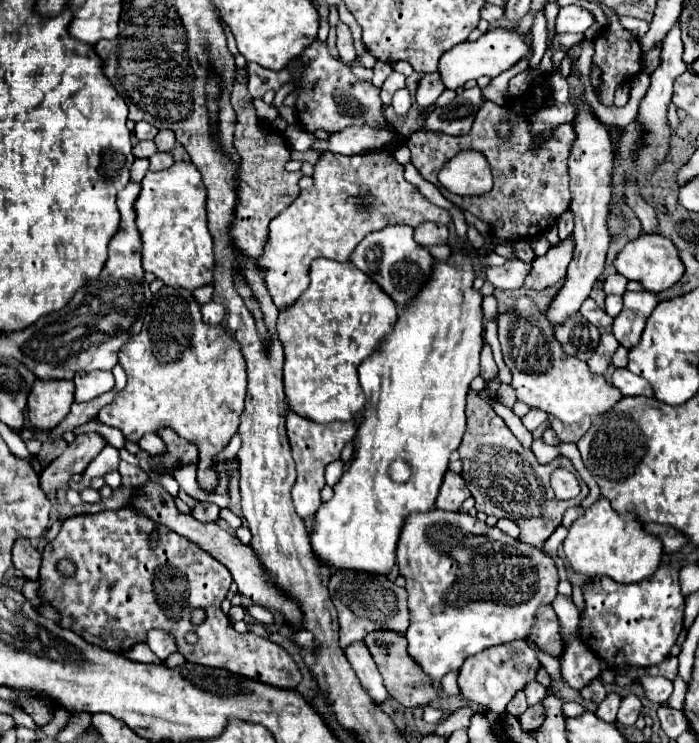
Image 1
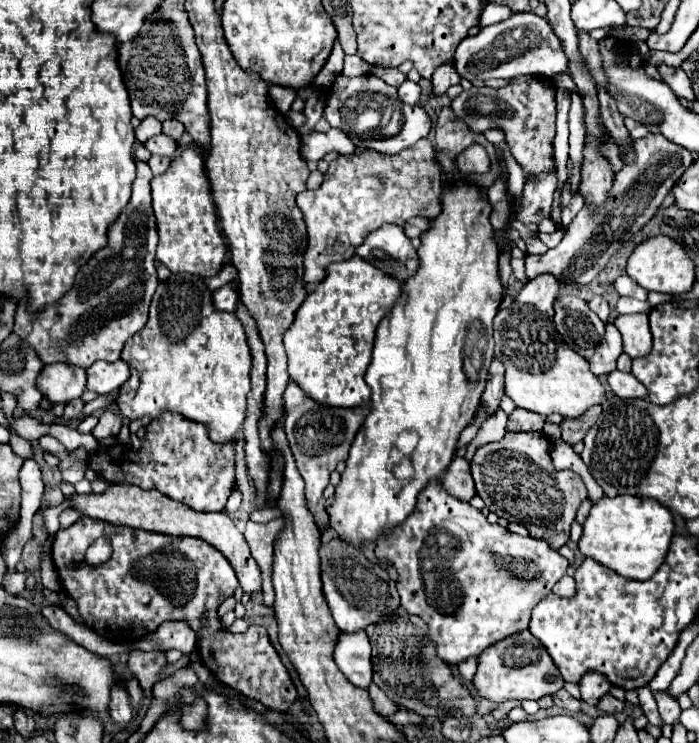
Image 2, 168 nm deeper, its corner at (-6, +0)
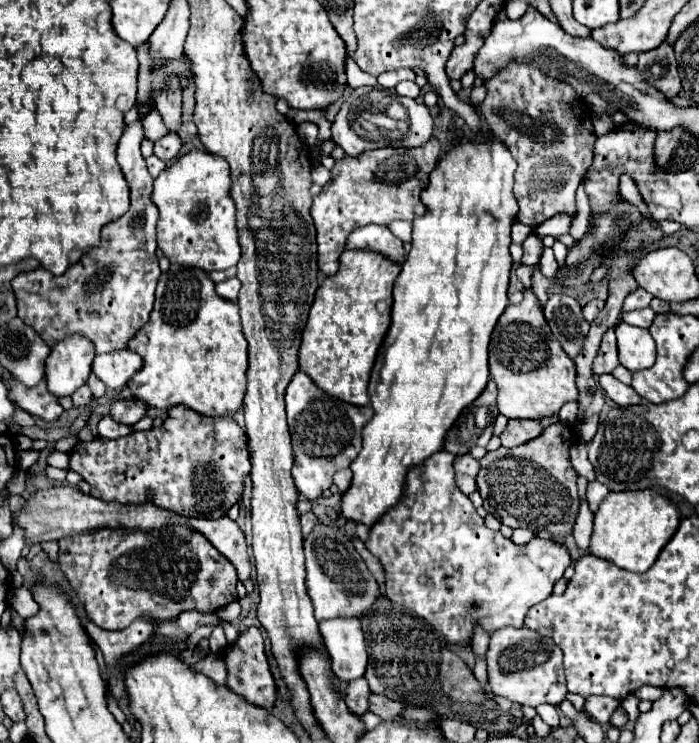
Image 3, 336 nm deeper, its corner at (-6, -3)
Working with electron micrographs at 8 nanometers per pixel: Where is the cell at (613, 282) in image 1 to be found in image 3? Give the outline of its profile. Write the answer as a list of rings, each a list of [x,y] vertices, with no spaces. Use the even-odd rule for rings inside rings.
[[[634,289],[634,293],[630,293],[626,299],[624,299],[624,307],[622,307],[622,311],[630,311],[630,309],[644,309],[644,307],[648,307],[650,305],[650,301],[652,301],[652,295],[648,293],[648,291],[644,291],[644,289]]]

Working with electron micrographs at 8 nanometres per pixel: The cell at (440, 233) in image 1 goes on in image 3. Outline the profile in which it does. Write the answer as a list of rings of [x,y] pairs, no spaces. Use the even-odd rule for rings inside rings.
[[[392,221],[388,225],[394,235],[398,235],[404,243],[412,241],[412,221]]]

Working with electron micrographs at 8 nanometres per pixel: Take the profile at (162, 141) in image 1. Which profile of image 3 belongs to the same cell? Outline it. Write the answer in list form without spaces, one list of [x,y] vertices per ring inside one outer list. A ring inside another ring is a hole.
[[[170,77],[168,87],[156,99],[156,109],[160,111],[160,115],[162,115],[164,123],[168,125],[168,129],[174,131],[174,133],[178,133],[180,117],[182,117],[182,93],[180,93],[176,81],[178,79]]]

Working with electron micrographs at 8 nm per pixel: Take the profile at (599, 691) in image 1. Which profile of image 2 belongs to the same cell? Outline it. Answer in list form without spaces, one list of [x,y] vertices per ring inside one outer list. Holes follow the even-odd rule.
[[[606,694],[606,698],[602,698],[602,702],[598,704],[598,708],[604,712],[604,714],[620,714],[624,710],[624,702],[616,700],[614,696]]]

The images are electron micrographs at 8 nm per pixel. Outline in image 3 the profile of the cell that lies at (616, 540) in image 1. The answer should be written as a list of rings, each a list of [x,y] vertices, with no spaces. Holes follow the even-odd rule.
[[[652,489],[608,493],[594,513],[594,529],[588,551],[626,571],[644,573],[654,565],[662,547],[678,529],[678,523],[680,513],[676,505]]]

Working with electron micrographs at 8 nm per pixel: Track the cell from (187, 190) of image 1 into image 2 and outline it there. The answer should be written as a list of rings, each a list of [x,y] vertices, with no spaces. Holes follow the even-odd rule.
[[[186,148],[182,152],[182,156],[174,158],[164,174],[152,178],[152,198],[154,198],[154,214],[156,214],[156,224],[158,224],[158,236],[160,236],[156,258],[164,266],[168,266],[168,270],[174,272],[174,274],[188,272],[188,274],[198,274],[202,278],[218,274],[222,264],[224,264],[224,258],[226,258],[226,238],[224,238],[220,224],[218,224],[218,214],[216,214],[214,200],[212,200],[210,180],[208,180],[206,170],[204,170],[202,154],[198,154],[192,148]]]

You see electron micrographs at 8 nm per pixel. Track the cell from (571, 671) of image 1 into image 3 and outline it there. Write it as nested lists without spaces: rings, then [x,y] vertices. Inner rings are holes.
[[[594,695],[594,697],[586,697],[584,711],[586,711],[594,721],[598,721],[600,725],[604,725],[604,723],[610,721],[610,715],[612,715],[612,711],[614,711],[618,705],[620,705],[620,701],[614,699],[614,697]]]

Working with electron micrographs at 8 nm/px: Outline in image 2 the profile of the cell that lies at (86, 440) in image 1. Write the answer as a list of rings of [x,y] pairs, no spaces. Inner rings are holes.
[[[102,412],[100,416],[100,422],[96,424],[96,428],[92,430],[94,438],[96,440],[102,440],[102,438],[112,438],[120,432],[120,426],[122,426],[122,414],[116,414],[116,412]]]

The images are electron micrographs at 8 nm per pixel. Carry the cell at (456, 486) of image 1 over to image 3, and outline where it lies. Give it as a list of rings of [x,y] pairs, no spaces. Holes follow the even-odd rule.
[[[470,455],[456,457],[454,471],[456,471],[456,485],[464,495],[470,495],[476,491],[476,473],[478,473],[478,461]]]

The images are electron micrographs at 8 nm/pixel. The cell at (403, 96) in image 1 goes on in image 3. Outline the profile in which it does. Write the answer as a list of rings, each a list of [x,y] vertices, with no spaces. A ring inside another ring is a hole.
[[[402,81],[402,83],[398,83],[396,91],[398,91],[398,95],[410,97],[410,99],[416,99],[418,93],[420,93],[420,89],[418,89],[418,85],[414,81]]]

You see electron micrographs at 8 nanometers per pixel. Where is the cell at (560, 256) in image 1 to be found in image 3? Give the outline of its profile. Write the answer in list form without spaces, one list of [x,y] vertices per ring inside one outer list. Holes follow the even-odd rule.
[[[524,289],[522,303],[508,305],[496,323],[490,341],[490,375],[498,385],[498,409],[508,419],[552,417],[564,403],[578,401],[574,361],[558,345],[558,339],[548,339],[548,329],[532,289]]]

